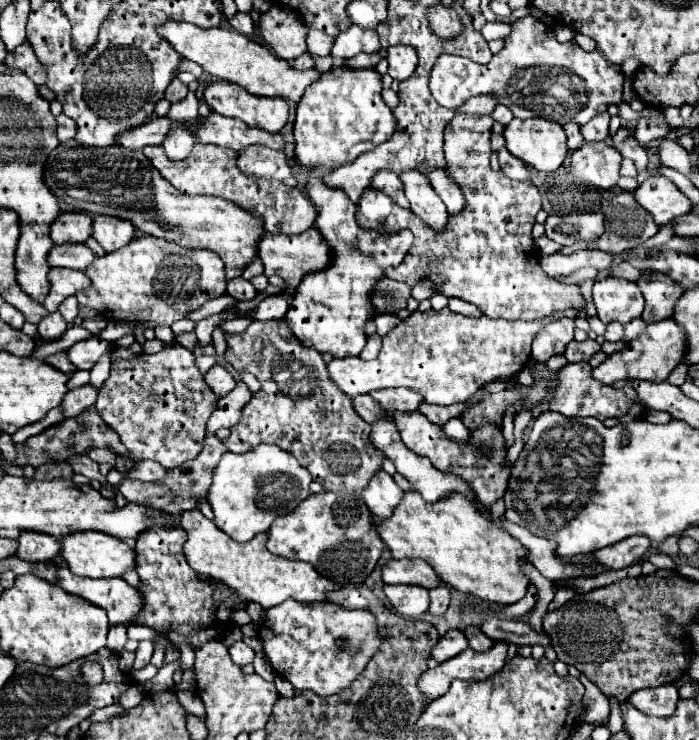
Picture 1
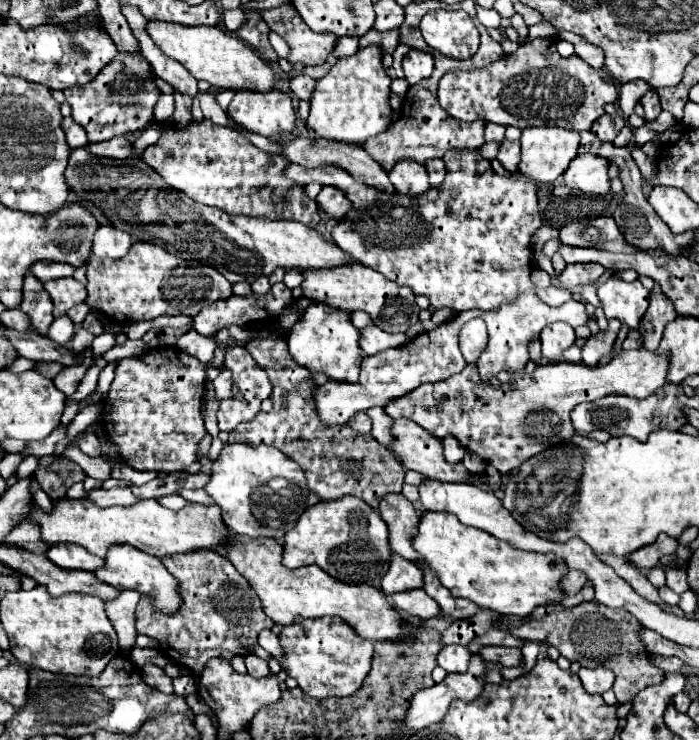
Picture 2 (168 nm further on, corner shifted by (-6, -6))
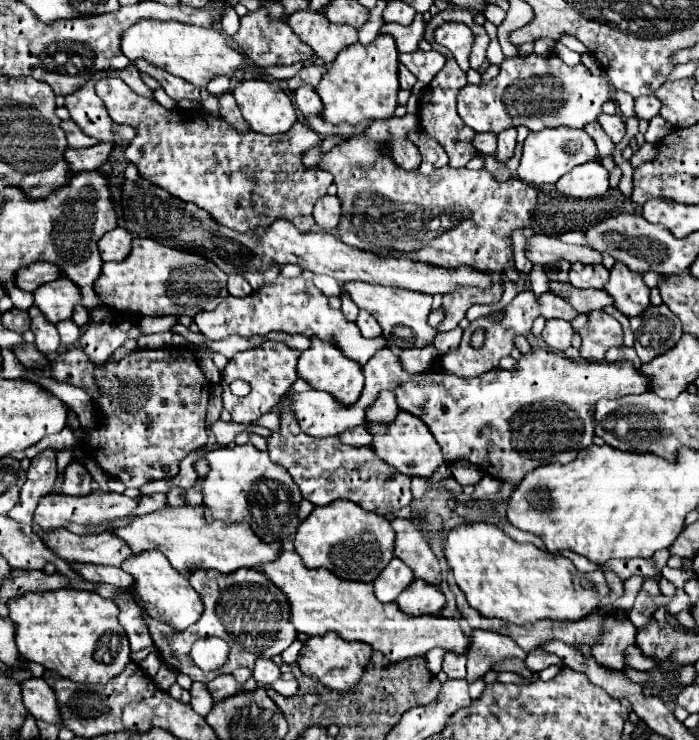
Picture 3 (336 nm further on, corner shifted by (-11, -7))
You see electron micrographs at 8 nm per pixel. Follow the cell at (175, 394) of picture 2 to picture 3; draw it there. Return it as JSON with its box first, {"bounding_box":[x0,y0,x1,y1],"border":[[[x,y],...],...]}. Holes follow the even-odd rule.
{"bounding_box":[52,347,210,487],"border":[[[82,347],[62,351],[52,361],[52,379],[82,387],[94,401],[96,427],[86,433],[90,457],[100,469],[124,481],[126,487],[142,487],[148,481],[174,477],[180,461],[196,447],[206,445],[206,411],[210,399],[210,383],[198,367],[198,359],[190,347],[164,347],[164,349],[138,349],[120,361],[106,359],[102,365],[94,363]]]}

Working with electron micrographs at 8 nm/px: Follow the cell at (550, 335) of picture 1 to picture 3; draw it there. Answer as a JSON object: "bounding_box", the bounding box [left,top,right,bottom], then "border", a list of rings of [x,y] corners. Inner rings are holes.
{"bounding_box":[542,319,574,353],"border":[[[548,319],[546,321],[546,327],[542,331],[542,339],[544,343],[556,351],[556,353],[562,353],[570,347],[570,339],[574,335],[574,329],[568,321],[564,319]]]}

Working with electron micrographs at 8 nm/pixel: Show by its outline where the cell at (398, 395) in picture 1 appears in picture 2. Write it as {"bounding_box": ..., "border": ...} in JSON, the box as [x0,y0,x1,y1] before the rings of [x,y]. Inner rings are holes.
{"bounding_box":[385,348,669,472],"border":[[[647,348],[637,350],[623,350],[617,358],[613,358],[603,368],[589,368],[585,364],[569,364],[569,362],[557,362],[547,366],[537,366],[531,376],[523,376],[515,382],[505,382],[501,388],[493,388],[491,384],[481,382],[477,368],[467,368],[447,380],[435,382],[435,384],[421,384],[407,396],[395,398],[391,404],[387,404],[385,412],[391,418],[407,418],[425,428],[429,434],[437,438],[445,438],[447,434],[455,436],[463,448],[469,452],[481,456],[485,462],[493,464],[499,472],[511,472],[513,468],[519,468],[521,462],[533,456],[533,448],[537,452],[545,450],[549,446],[549,434],[541,432],[541,426],[547,424],[571,424],[569,412],[581,404],[581,402],[595,402],[607,394],[627,394],[645,398],[657,392],[667,382],[669,372],[669,352],[651,352]]]}

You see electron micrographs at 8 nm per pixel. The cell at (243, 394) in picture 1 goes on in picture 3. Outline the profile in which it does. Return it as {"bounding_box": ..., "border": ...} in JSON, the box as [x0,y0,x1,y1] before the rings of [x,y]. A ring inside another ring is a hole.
{"bounding_box":[222,341,300,423],"border":[[[264,341],[260,347],[236,353],[228,361],[224,375],[222,375],[222,401],[224,401],[224,409],[232,415],[232,421],[254,423],[260,415],[268,413],[282,399],[282,395],[292,387],[292,383],[298,379],[298,375],[296,375],[298,357],[300,357],[300,351],[290,349],[286,343],[280,343],[280,341]],[[234,379],[248,381],[252,387],[250,395],[234,397],[228,389],[230,381],[234,381]]]}

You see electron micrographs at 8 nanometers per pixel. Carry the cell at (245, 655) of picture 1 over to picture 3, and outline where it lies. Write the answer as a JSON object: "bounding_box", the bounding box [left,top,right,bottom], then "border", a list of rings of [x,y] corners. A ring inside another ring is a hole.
{"bounding_box":[254,657,282,685],"border":[[[260,657],[260,659],[256,661],[254,679],[256,679],[258,685],[270,685],[270,683],[274,683],[274,681],[280,679],[280,677],[282,677],[280,667],[278,667],[274,661],[264,659],[264,657]]]}

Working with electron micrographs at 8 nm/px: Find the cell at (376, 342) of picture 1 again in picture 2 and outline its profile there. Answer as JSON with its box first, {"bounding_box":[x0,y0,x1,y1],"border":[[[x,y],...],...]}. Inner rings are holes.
{"bounding_box":[359,326,407,356],"border":[[[367,326],[367,328],[361,330],[361,342],[359,344],[361,344],[361,350],[367,356],[373,356],[381,350],[403,346],[405,342],[407,342],[405,334],[389,334],[389,332],[383,332],[377,326]]]}

